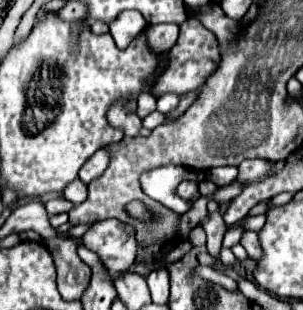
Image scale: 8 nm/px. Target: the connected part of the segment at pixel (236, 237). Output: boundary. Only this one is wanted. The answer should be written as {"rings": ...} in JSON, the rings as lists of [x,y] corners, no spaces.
{"rings":[[[241,227],[228,230],[224,235],[222,241],[222,247],[232,248],[234,245],[238,244],[242,237],[242,233],[243,233],[243,229]]]}

